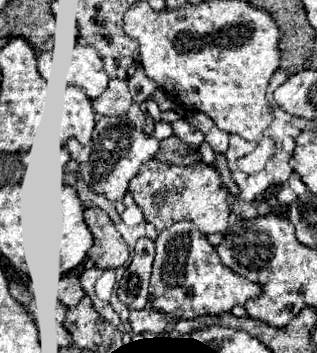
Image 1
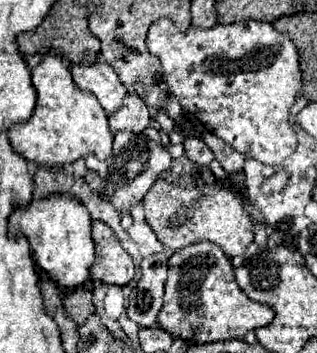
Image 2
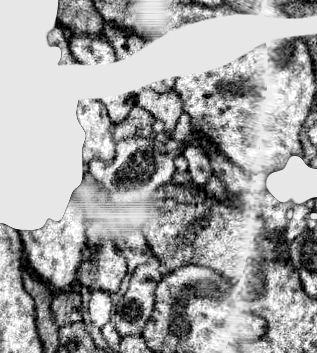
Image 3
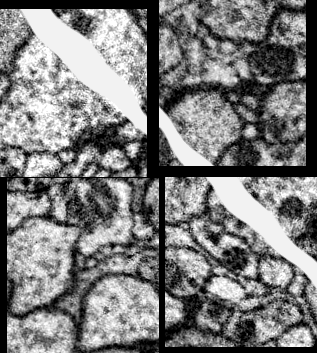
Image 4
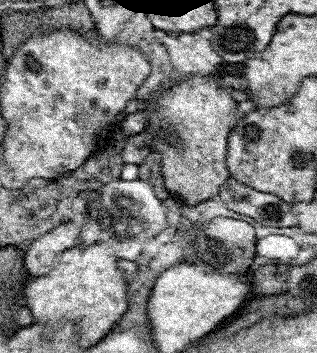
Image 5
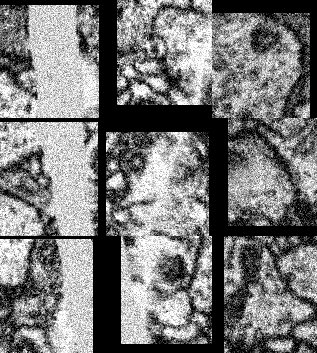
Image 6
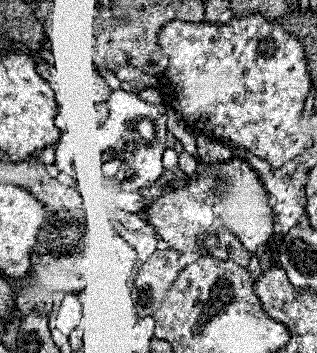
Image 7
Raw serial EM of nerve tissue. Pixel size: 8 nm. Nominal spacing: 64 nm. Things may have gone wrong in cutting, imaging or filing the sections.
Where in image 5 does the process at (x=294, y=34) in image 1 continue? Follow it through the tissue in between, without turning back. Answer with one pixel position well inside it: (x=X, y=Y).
(x=18, y=26)

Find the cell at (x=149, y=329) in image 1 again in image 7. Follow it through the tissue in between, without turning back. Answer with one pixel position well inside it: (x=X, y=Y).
(x=141, y=338)

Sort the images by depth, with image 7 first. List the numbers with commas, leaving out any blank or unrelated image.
7, 6, 5, 4, 3, 2, 1

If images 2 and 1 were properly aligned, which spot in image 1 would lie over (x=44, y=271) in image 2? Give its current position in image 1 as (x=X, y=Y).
(x=2, y=251)

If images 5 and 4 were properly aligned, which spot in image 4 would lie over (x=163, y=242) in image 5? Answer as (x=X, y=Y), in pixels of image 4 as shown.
(x=118, y=250)

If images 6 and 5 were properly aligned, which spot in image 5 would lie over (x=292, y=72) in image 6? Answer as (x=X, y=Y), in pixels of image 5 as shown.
(x=65, y=37)

